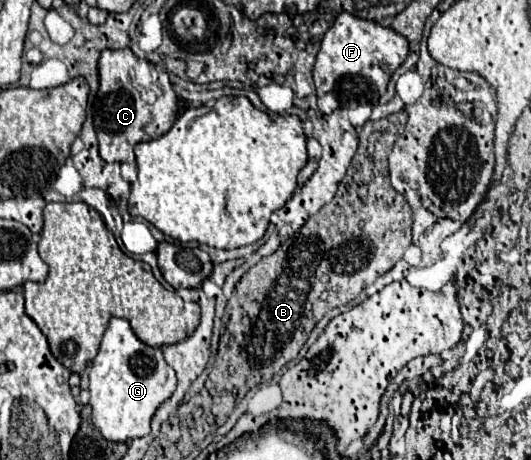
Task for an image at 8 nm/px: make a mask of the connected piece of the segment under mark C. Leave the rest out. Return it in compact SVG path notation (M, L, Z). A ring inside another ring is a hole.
M130 47L124 49L104 49L98 61L100 87L94 101L94 127L100 143L100 157L108 163L132 163L134 145L162 137L178 117L178 97L172 89L166 71L158 71L148 59L140 59ZM136 81L140 87L148 87L156 93L154 103L146 103L140 91L132 85Z

